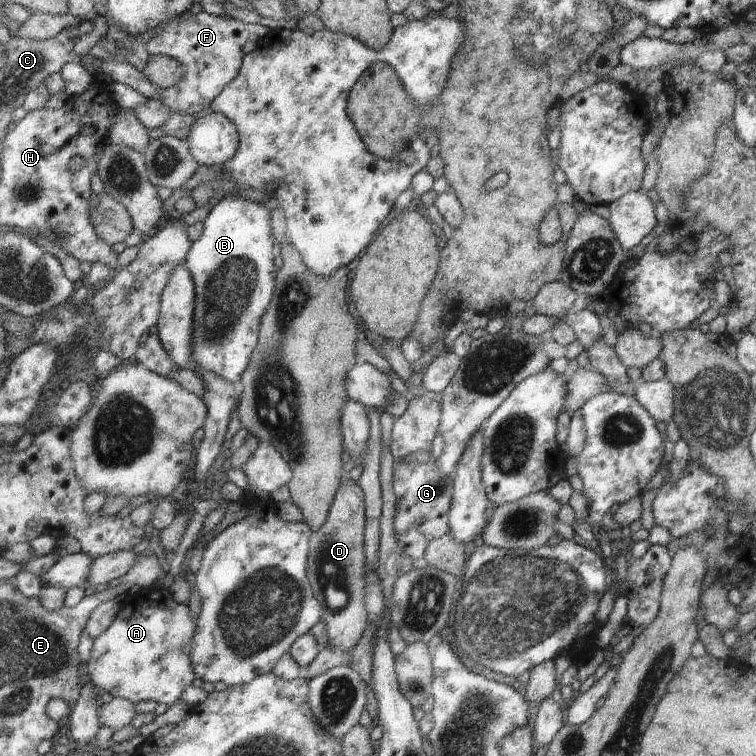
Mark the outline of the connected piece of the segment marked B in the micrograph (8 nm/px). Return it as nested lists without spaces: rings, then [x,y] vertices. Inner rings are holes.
[[[238,196],[222,198],[204,220],[205,228],[201,238],[191,246],[186,266],[191,271],[196,286],[197,308],[195,313],[196,346],[193,358],[201,362],[201,370],[221,374],[229,382],[240,385],[243,373],[250,369],[252,354],[260,340],[262,318],[272,305],[276,293],[276,274],[273,258],[278,252],[276,231],[273,230],[273,205],[261,204]]]

